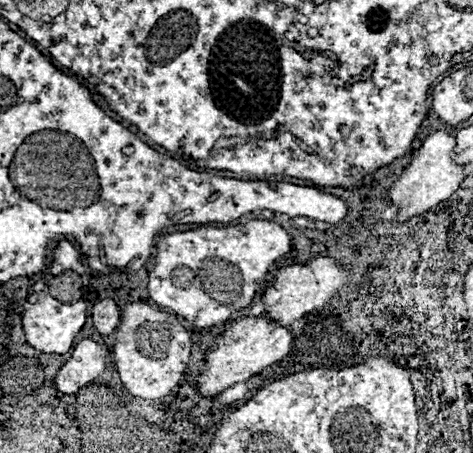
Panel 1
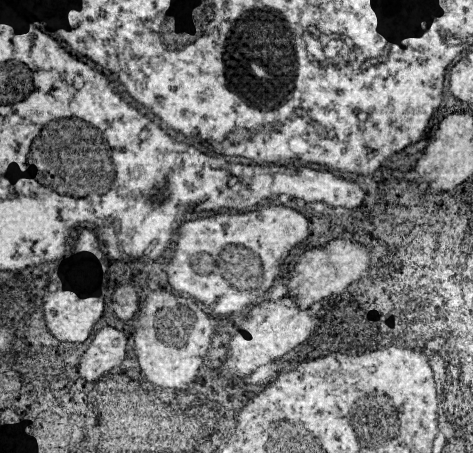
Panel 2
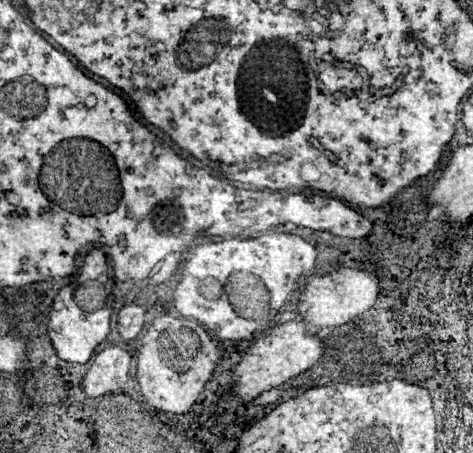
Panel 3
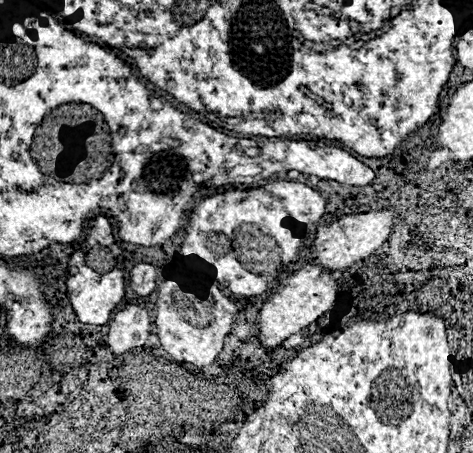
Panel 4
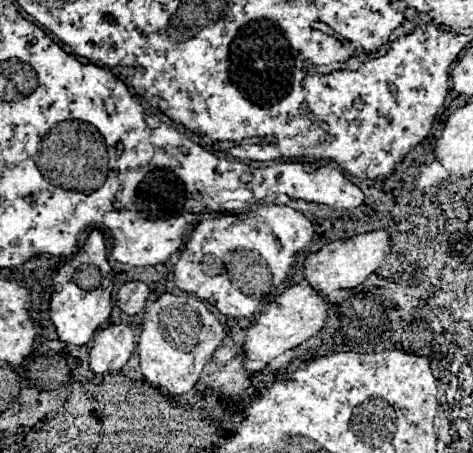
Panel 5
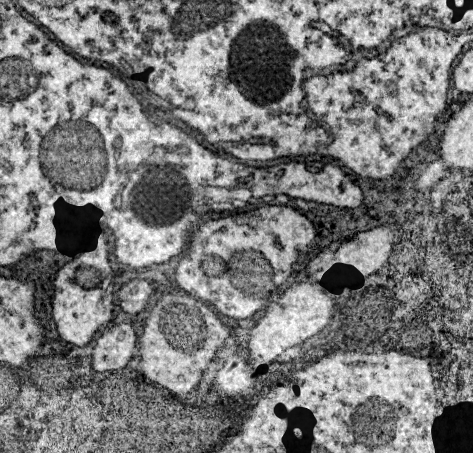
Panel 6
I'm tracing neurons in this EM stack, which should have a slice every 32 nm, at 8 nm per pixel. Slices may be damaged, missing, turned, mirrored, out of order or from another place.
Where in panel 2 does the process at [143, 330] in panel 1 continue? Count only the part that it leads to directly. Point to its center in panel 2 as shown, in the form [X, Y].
[173, 334]

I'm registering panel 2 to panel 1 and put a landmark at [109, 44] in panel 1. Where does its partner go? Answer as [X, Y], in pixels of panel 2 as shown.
[124, 32]

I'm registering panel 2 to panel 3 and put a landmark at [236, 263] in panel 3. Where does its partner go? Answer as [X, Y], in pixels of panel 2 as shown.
[230, 237]

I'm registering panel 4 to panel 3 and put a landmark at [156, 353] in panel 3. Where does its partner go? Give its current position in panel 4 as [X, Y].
[171, 310]

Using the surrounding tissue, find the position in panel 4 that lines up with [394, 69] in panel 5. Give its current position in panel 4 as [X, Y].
[397, 44]

